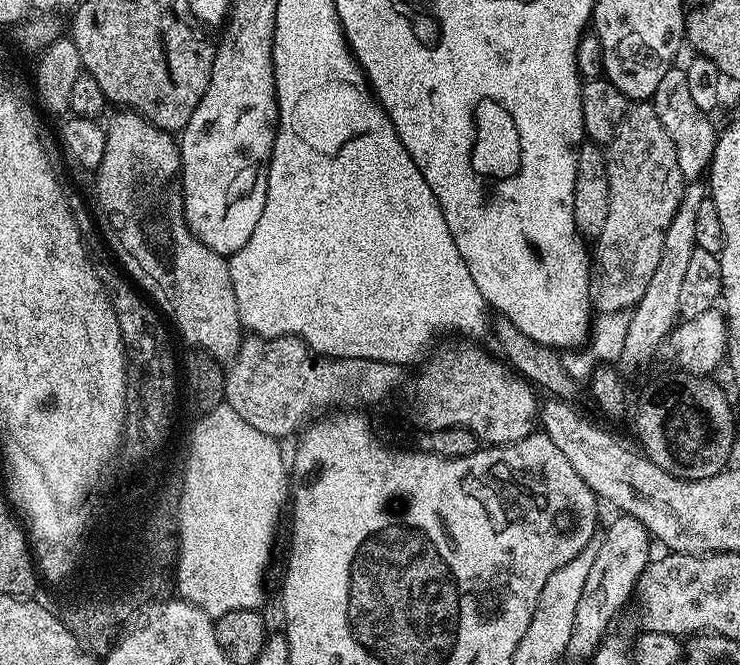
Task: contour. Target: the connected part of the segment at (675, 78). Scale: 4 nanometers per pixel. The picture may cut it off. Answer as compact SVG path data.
M673 66L670 70L666 70L666 74L662 74L662 82L658 82L650 102L654 106L658 118L662 118L662 126L666 126L666 130L674 142L679 169L682 170L685 181L699 181L701 179L699 176L703 172L705 175L709 171L712 155L716 150L718 128L708 121L709 113L694 104L693 96L689 93L685 69Z

